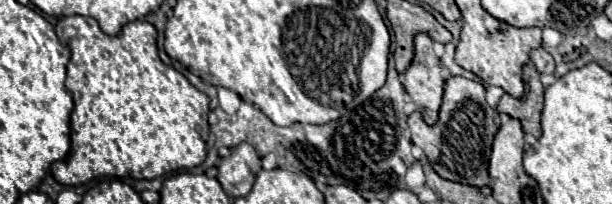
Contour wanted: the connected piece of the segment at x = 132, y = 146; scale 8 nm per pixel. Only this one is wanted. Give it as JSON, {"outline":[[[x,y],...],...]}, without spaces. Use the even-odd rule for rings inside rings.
{"outline":[[[64,16],[56,24],[56,34],[72,52],[66,72],[66,88],[74,98],[72,146],[64,160],[52,164],[52,176],[56,182],[64,186],[78,186],[100,176],[152,180],[204,162],[206,140],[202,132],[208,132],[208,96],[160,60],[156,48],[156,28],[150,22],[128,22],[122,26],[118,36],[108,36],[100,30],[94,18]],[[66,28],[74,30],[72,38],[66,34]]]}

